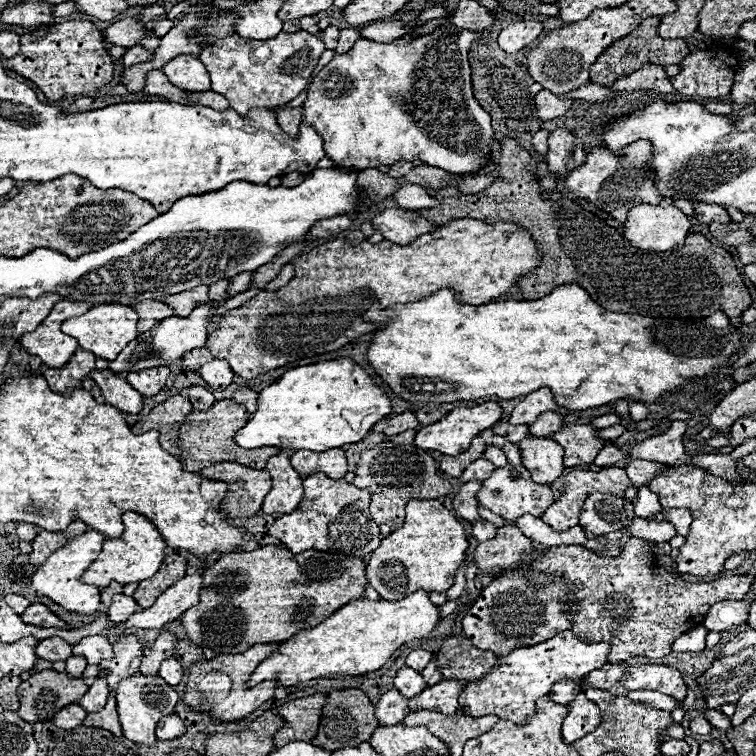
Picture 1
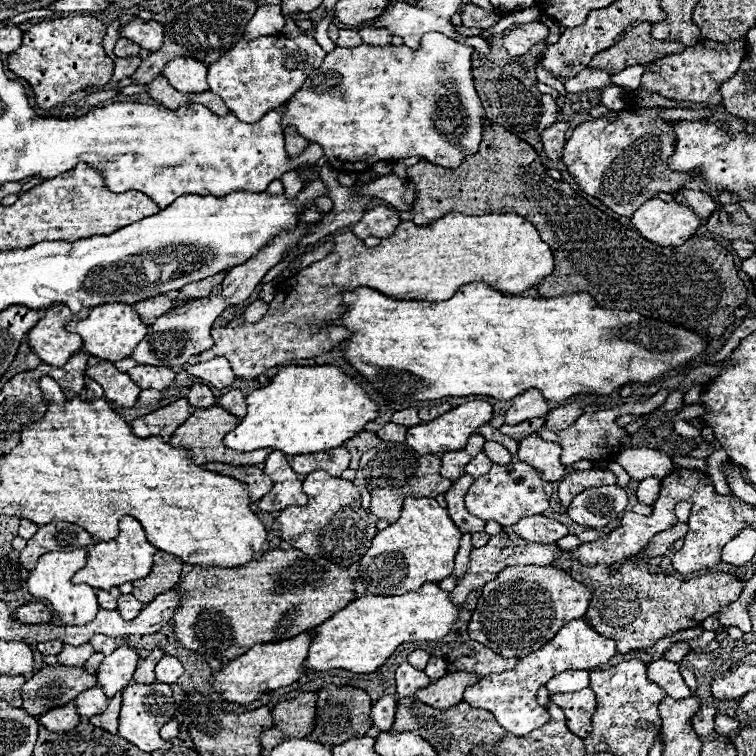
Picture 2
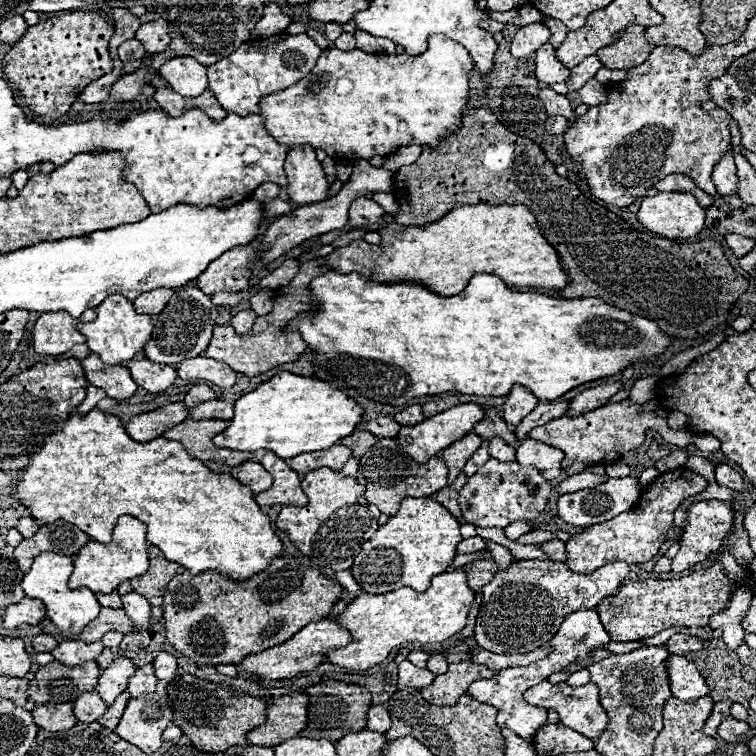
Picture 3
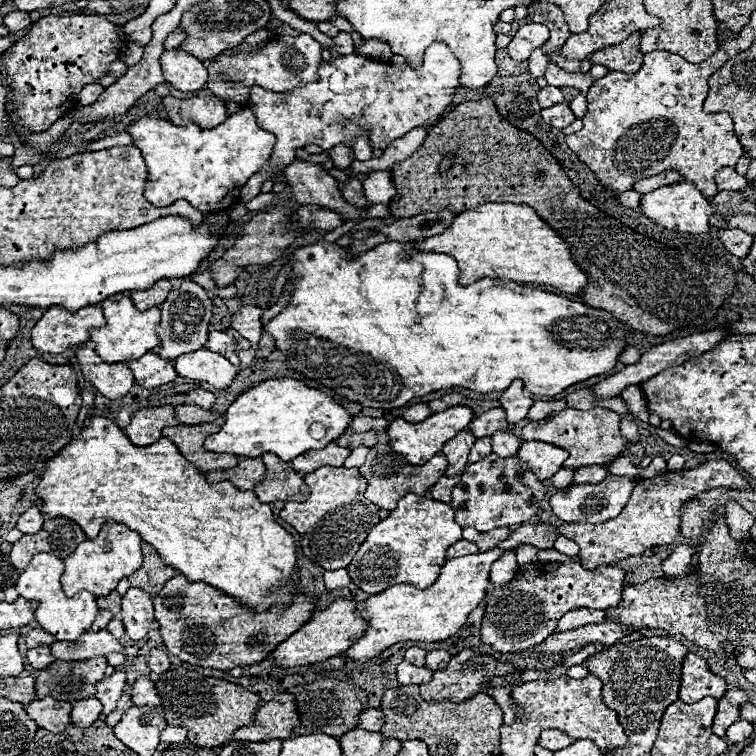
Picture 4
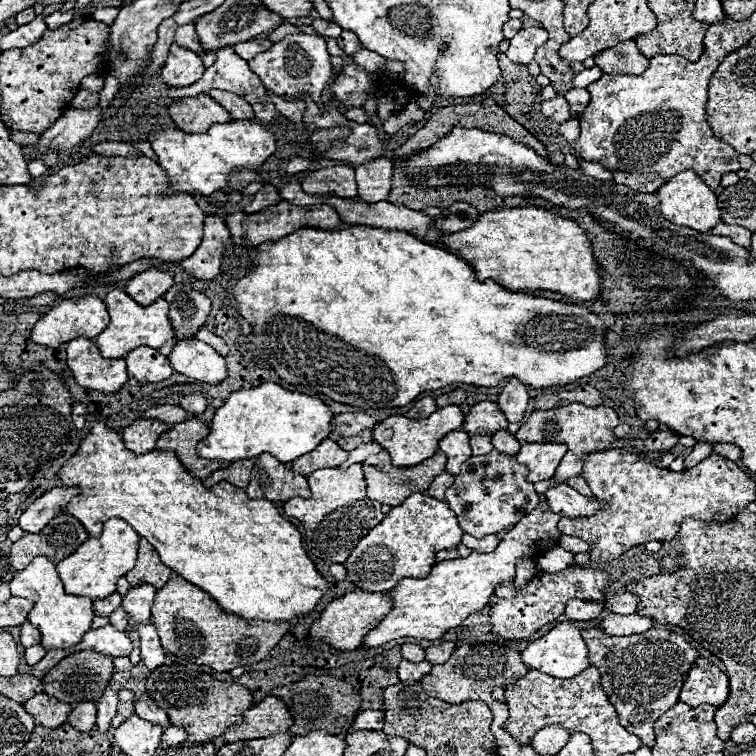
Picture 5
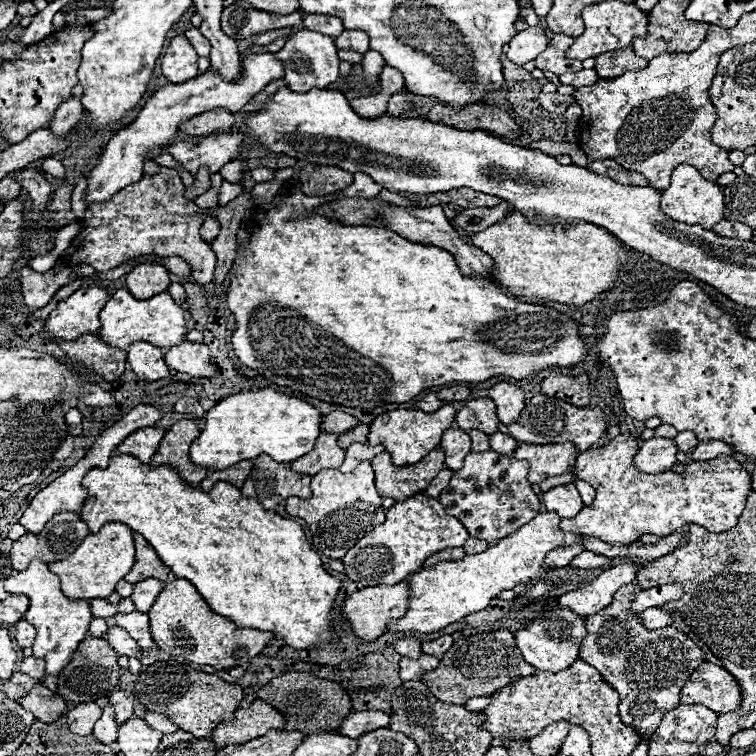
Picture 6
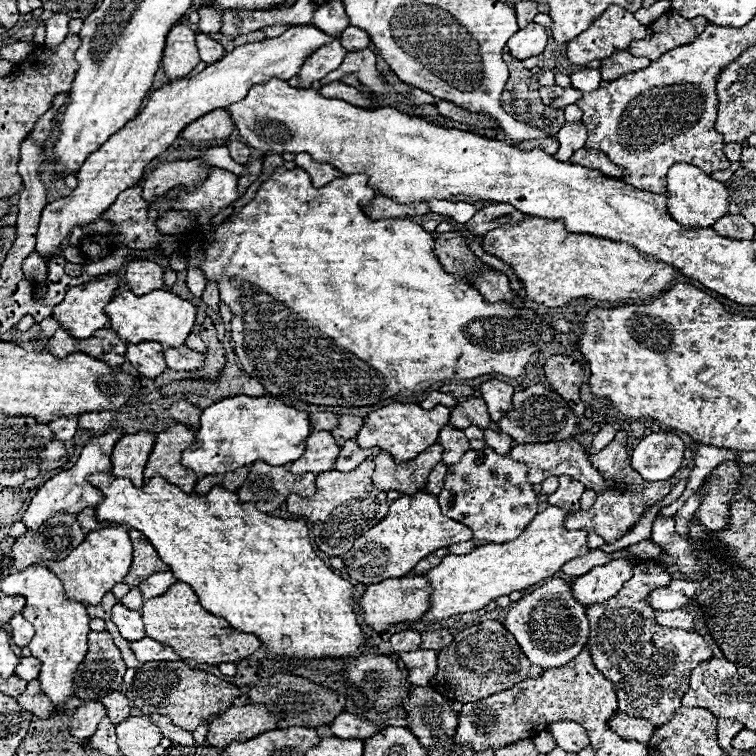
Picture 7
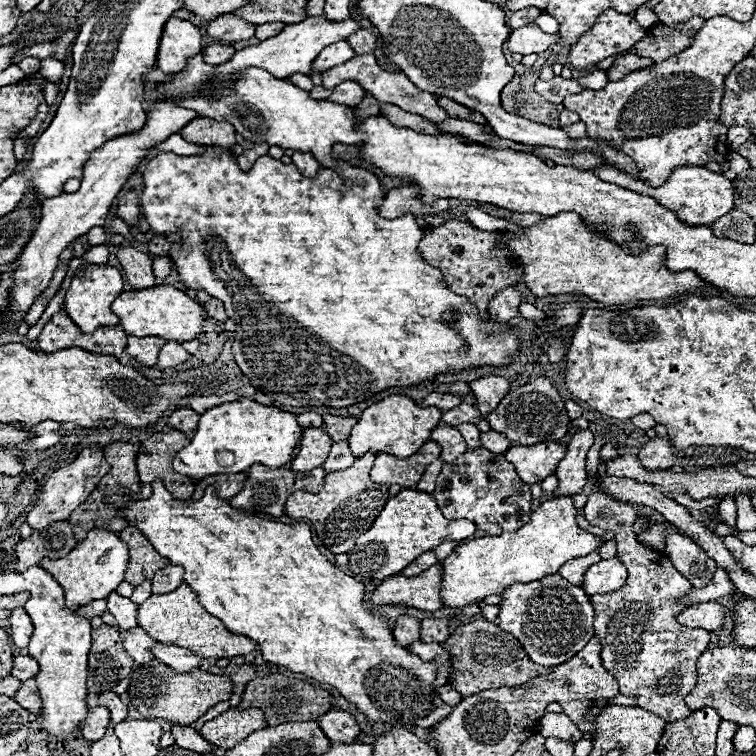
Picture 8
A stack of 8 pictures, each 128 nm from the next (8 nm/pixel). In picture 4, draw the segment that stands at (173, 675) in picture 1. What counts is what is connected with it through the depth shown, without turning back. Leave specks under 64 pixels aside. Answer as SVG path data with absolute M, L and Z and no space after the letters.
M152 648L152 652L150 652L150 668L152 668L154 674L168 672L172 668L168 654L164 650L160 650L160 648Z

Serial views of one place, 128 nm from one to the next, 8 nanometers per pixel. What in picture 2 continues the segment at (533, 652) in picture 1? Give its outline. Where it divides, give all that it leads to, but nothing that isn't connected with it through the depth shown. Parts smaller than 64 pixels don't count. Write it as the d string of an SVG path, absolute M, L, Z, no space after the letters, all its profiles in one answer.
M576 618L566 624L550 642L546 642L536 652L518 660L514 670L506 670L500 674L488 674L480 678L474 686L468 686L464 692L464 702L472 708L488 710L496 716L498 724L504 726L514 736L526 736L534 728L548 722L548 712L538 704L538 690L546 686L546 682L564 670L598 670L616 654L616 642L602 638L596 634L584 618Z

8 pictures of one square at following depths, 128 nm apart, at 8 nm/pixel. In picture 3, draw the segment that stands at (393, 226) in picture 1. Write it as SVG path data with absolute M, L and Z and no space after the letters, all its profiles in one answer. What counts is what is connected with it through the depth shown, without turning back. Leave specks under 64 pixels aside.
M358 198L350 206L350 220L346 230L380 230L384 228L384 210L370 198Z

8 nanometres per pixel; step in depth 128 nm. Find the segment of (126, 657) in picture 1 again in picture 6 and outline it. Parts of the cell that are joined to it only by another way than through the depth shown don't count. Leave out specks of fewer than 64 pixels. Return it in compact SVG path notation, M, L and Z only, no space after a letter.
M108 704L104 708L100 720L96 722L92 734L98 738L98 742L112 744L112 742L116 742L116 728L118 728L118 724L114 722L114 708L110 708L110 704Z

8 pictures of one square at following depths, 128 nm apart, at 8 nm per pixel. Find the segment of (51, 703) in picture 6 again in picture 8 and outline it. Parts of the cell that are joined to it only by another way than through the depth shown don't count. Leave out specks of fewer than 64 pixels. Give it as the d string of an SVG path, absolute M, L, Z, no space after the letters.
M30 678L30 680L24 682L24 686L16 692L14 700L16 700L22 708L26 708L30 714L36 714L36 716L38 716L38 714L42 712L42 700L40 700L40 696L38 696L38 688L36 688L34 678Z

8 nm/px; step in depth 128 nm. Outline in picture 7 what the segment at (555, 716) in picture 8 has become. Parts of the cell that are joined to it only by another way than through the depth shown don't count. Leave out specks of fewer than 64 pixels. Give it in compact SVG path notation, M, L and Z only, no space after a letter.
M570 720L550 724L550 734L558 742L558 746L566 752L578 752L578 748L586 748L586 744L590 744L586 730Z

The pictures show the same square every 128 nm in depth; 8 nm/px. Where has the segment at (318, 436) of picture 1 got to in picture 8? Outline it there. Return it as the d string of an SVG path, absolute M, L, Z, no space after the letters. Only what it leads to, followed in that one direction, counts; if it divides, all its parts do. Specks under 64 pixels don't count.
M240 398L240 400L226 402L226 404L220 404L220 406L206 410L200 416L194 438L190 440L190 444L186 448L182 448L176 454L172 466L176 472L188 474L190 478L204 478L204 476L212 476L212 474L220 474L220 472L228 472L228 474L242 472L258 462L264 466L270 466L270 468L280 468L280 466L288 464L300 452L300 448L298 448L300 438L302 438L302 426L296 422L296 414L284 412L276 406L258 404L250 398Z

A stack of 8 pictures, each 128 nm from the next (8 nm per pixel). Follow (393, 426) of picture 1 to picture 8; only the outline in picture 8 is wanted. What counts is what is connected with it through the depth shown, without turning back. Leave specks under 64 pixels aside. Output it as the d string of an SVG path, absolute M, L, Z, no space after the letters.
M432 392L428 394L424 400L422 400L422 406L436 406L440 410L450 410L454 406L458 406L462 400L458 396L452 396L452 394L438 394L438 392Z

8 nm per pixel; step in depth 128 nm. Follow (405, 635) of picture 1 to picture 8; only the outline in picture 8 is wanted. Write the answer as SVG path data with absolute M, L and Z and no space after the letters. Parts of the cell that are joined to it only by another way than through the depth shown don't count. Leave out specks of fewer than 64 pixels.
M552 498L534 510L520 530L468 540L442 560L440 596L444 608L466 608L482 602L486 596L500 594L514 584L528 584L548 574L556 574L564 562L588 556L600 544L602 542L596 536L576 524L572 498Z

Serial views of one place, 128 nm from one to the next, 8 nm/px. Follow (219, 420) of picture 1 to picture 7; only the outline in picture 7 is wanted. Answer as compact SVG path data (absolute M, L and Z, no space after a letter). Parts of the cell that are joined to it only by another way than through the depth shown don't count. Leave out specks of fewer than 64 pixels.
M176 424L172 428L156 434L154 450L144 468L144 482L150 480L154 474L160 474L170 484L180 486L186 494L192 494L194 486L198 482L198 474L190 472L180 462L182 448L190 446L192 442L194 442L194 432L184 424Z

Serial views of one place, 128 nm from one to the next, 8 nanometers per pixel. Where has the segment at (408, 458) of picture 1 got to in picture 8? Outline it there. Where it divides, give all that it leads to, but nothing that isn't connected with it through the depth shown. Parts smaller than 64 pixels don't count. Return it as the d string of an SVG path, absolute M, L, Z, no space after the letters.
M426 442L416 454L412 454L410 458L398 460L392 454L380 452L376 456L374 468L370 472L370 480L378 482L378 484L400 484L404 488L416 486L418 480L424 476L426 468L430 462L434 462L436 458L440 458L442 448L434 442Z

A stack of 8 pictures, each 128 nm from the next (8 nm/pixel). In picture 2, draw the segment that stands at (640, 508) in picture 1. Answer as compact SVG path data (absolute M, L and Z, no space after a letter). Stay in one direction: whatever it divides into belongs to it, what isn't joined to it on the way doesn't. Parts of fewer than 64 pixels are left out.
M646 478L646 480L642 480L638 484L638 490L636 490L638 502L652 506L654 500L658 498L658 488L660 488L660 478Z

